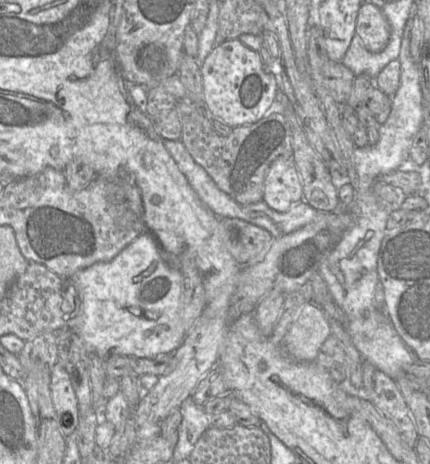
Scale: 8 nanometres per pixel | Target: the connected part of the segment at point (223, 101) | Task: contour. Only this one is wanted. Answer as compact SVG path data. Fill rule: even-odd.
M237 38L226 39L222 43L215 45L200 64L200 73L205 108L208 109L208 113L212 117L219 118L232 128L253 124L266 116L265 113L273 103L278 91L275 76L264 69L258 51L246 47Z

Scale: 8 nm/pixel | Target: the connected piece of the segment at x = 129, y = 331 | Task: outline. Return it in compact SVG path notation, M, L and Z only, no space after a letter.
M142 233L140 236L138 236L135 240L133 240L130 244L128 244L121 252L119 252L112 260L108 262L99 262L95 263L85 269L82 269L75 273L70 279L73 281L73 283L76 285L78 291L79 291L79 296L80 296L80 310L78 313L78 316L76 318L73 318L71 322L68 323L68 327L76 332L80 338L83 340L85 343L86 347L88 348L88 358L89 358L89 351L96 353L99 357L103 359L108 359L112 355L121 355L121 356L129 356L129 357L140 357L140 358L149 358L153 359L156 356L160 354L168 354L168 353L173 353L177 348L183 343L185 337L186 337L186 332L183 327L182 319L181 319L181 311L180 311L180 293L181 293L181 283L182 283L182 276L180 274L180 271L178 269L173 269L169 267L161 258L161 255L157 249L157 246L155 244L155 241L147 234L147 233Z

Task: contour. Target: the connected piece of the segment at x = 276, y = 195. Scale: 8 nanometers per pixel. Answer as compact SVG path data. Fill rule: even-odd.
M279 156L265 179L263 201L273 210L285 212L303 199L303 188L292 156Z

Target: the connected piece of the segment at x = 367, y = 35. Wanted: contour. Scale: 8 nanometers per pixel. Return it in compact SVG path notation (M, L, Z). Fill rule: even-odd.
M367 1L359 8L355 33L368 51L379 53L389 43L391 28L381 9Z

